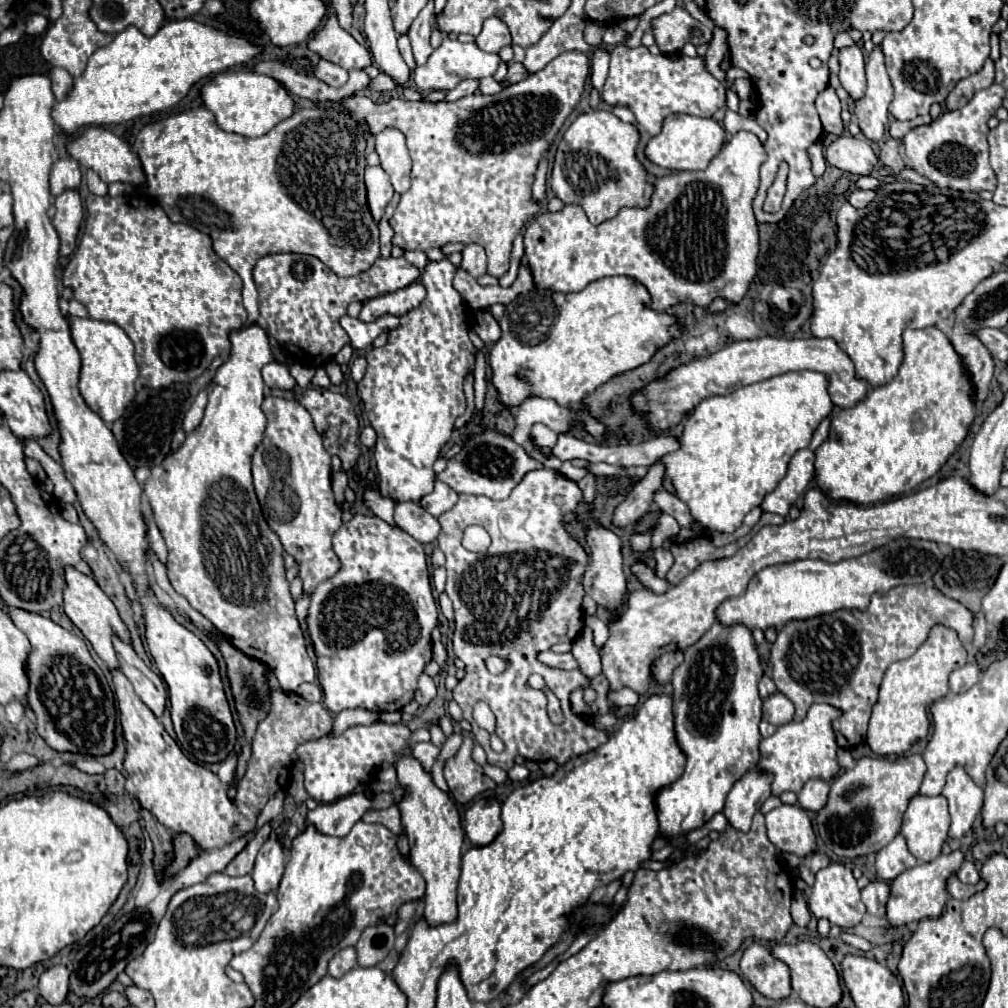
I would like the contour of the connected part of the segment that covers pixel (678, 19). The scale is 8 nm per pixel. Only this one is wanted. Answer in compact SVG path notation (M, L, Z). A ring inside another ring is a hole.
M675 7L671 13L665 13L651 23L655 43L661 49L661 53L671 55L679 53L685 43L709 45L713 41L713 33L707 25L695 21L685 9Z

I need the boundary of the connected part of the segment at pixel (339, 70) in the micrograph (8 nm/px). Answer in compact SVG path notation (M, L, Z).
M321 59L321 61L315 65L313 75L315 75L317 79L321 79L323 83L331 85L331 87L341 87L341 85L345 85L345 83L347 83L347 77L349 77L343 67L339 67L339 65L331 63L331 61L325 61L325 59Z

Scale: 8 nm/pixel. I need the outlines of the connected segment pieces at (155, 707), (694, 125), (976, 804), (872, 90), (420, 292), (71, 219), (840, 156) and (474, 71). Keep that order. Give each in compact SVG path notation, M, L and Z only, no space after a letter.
M113 637L113 647L119 659L119 669L125 673L125 677L133 683L137 695L143 699L143 703L157 715L161 717L167 701L167 691L163 685L163 679L153 673L133 651L129 643L125 643L119 637Z
M669 115L663 121L663 129L657 137L653 137L647 147L645 155L659 167L667 167L673 171L697 171L705 169L709 161L719 153L725 143L725 129L711 117L695 117L695 115Z
M957 765L947 775L947 783L941 793L945 793L949 801L949 813L951 813L949 835L955 839L961 839L967 831L971 831L973 821L981 811L983 787L975 785L969 773L961 765Z
M875 45L869 53L867 65L867 91L855 105L855 117L867 139L879 141L887 127L887 107L893 99L893 87L885 69L885 57L881 45Z
M415 281L403 289L397 289L393 293L385 293L379 297L373 297L363 303L363 309L359 313L361 321L373 321L385 313L401 317L409 309L415 309L425 297L425 289L421 281Z
M65 191L55 199L57 213L53 217L53 227L61 239L61 257L67 257L75 251L77 233L83 219L81 197L77 191Z
M851 135L837 137L827 147L825 159L829 165L839 167L841 171L847 171L853 175L869 175L877 165L877 155L873 153L871 145Z
M443 39L441 47L433 51L433 55L429 57L429 61L421 67L415 67L415 83L421 91L431 91L431 89L453 89L459 81L463 79L481 79L481 77L491 77L497 67L499 67L501 59L497 53L487 53L483 49L479 49L473 43L461 43L461 41L451 41L451 39Z

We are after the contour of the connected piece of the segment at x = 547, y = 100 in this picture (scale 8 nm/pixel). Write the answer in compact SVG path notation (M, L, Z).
M567 51L567 53L561 53L557 55L545 69L529 75L527 79L519 81L519 83L513 83L509 87L505 87L503 91L499 91L497 95L467 95L455 103L447 103L447 101L439 101L439 103L431 103L431 101L403 101L403 99L389 99L385 103L373 103L369 97L359 97L359 95L351 95L351 97L345 97L339 101L341 109L347 111L351 115L351 119L357 121L359 129L363 129L363 135L369 133L371 135L377 135L381 133L383 129L387 127L393 127L393 129L399 129L405 139L407 139L407 149L411 153L411 159L413 159L413 169L411 169L411 189L407 193L401 195L401 201L395 209L395 215L389 219L389 225L393 227L395 235L393 235L393 245L401 247L401 249L413 249L413 251L429 251L431 247L443 247L447 243L477 243L481 245L485 251L487 251L487 273L493 275L493 277L503 277L509 269L509 255L511 255L511 243L515 239L515 235L519 233L519 229L531 221L535 217L535 213L539 211L539 203L533 203L531 201L531 183L533 183L533 175L535 175L535 169L537 169L537 163L539 159L543 157L543 153L547 151L549 143L557 137L557 133L561 131L565 119L569 117L569 113L573 111L573 107L579 103L581 99L581 93L585 89L585 81L587 81L587 75L589 75L589 57L585 53L579 53L579 51Z

